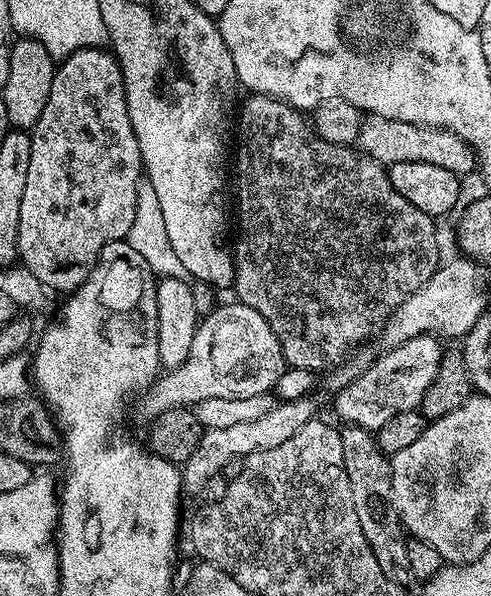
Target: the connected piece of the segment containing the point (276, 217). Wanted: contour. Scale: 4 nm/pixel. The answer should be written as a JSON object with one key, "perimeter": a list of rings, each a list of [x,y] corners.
{"perimeter":[[[262,93],[246,96],[237,117],[237,242],[232,242],[233,283],[232,292],[237,292],[236,300],[251,307],[269,321],[271,331],[281,344],[286,366],[290,369],[305,368],[313,374],[332,370],[342,364],[352,345],[365,341],[373,332],[380,330],[389,320],[394,309],[408,299],[419,287],[431,279],[431,275],[442,264],[443,256],[437,250],[438,222],[428,217],[419,207],[407,203],[395,187],[391,187],[389,170],[366,154],[348,145],[336,145],[317,134],[308,120],[293,106],[278,101],[276,97],[264,97]]]}

